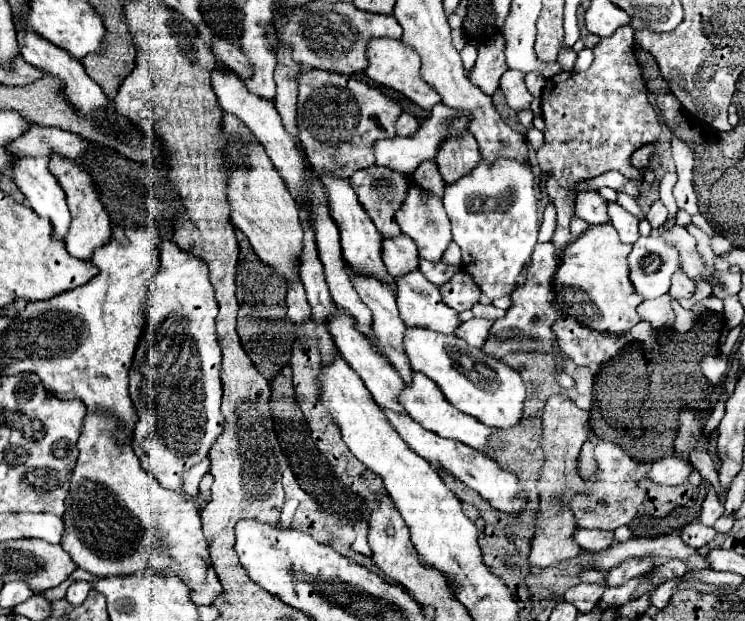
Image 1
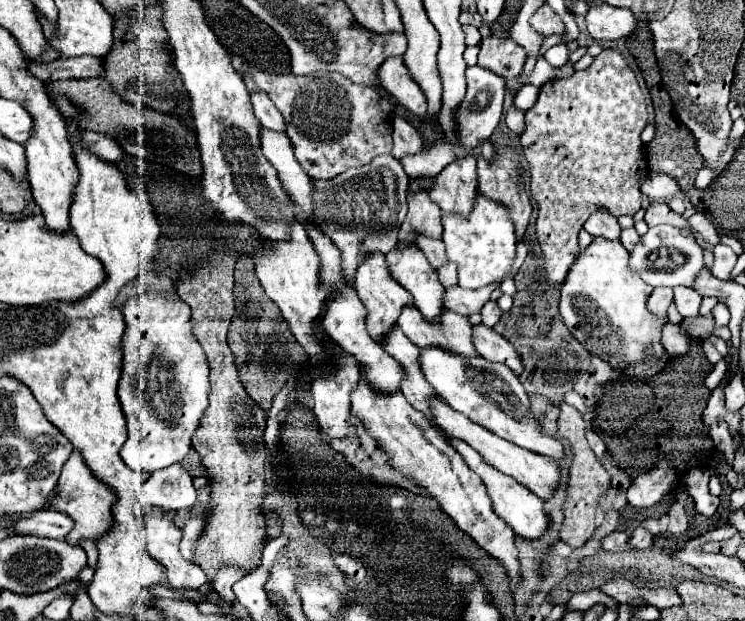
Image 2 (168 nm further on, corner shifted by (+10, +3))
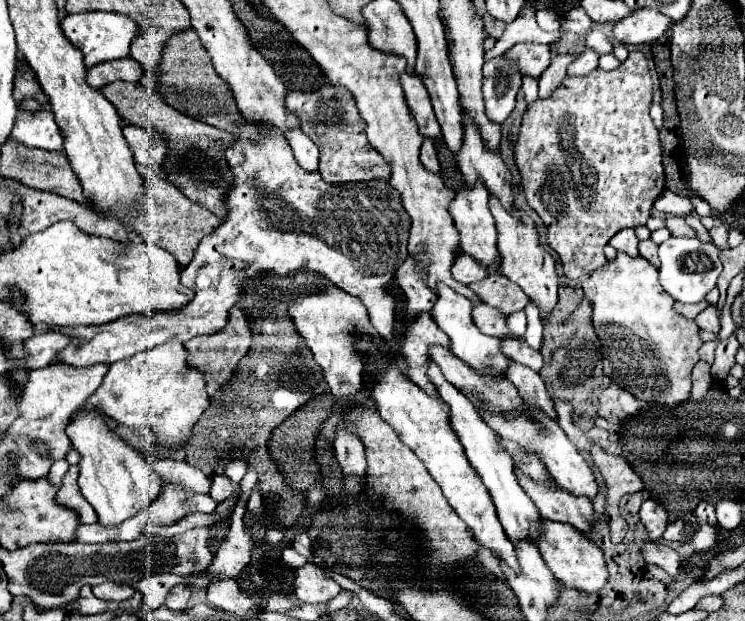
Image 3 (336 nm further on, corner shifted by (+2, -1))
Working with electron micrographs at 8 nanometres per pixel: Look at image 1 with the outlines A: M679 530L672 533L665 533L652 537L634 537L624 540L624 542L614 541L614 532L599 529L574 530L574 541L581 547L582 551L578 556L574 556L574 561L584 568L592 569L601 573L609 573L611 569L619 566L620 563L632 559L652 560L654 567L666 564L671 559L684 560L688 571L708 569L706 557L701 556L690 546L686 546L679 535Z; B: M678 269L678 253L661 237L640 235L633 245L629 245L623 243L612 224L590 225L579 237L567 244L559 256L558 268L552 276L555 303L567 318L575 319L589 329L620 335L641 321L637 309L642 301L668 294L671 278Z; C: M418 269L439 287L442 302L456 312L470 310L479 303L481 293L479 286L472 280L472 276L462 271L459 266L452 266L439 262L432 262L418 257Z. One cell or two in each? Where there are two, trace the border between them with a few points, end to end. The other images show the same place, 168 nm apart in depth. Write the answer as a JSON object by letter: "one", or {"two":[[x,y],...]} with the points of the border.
{"A":{"two":[[614,542],[604,550],[582,550]]},"B":{"two":[[632,245],[626,258],[627,275],[634,291],[642,300]]},"C":{"two":[[460,269],[445,283],[438,286]]}}

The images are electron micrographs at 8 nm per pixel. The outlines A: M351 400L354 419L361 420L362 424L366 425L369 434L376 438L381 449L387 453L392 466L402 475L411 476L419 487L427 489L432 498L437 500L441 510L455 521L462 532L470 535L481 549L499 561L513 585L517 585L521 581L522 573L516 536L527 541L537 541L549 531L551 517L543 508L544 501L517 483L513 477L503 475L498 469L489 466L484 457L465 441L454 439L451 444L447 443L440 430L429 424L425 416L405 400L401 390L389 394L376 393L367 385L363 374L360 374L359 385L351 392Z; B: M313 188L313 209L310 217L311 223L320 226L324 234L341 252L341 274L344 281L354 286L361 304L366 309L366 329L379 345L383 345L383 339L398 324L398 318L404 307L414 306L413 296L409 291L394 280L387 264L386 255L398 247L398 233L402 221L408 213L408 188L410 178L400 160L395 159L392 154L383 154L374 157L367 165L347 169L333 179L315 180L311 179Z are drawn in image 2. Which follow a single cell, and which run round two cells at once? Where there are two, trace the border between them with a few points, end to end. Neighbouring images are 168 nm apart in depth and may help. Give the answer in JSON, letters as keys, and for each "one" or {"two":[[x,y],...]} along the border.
{"A":{"two":[[451,443],[462,460],[480,478],[492,503],[492,508],[514,530],[516,535]]},"B":{"two":[[385,256],[380,252],[370,253],[357,266],[353,274],[353,284]]}}

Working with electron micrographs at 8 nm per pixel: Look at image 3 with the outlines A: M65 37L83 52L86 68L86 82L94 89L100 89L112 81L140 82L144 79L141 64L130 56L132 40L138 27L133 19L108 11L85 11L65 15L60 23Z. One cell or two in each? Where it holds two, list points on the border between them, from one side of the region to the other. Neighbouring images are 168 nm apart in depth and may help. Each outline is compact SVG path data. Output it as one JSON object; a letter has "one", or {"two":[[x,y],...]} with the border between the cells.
{"A":{"two":[[129,56],[105,60],[86,68]]}}

